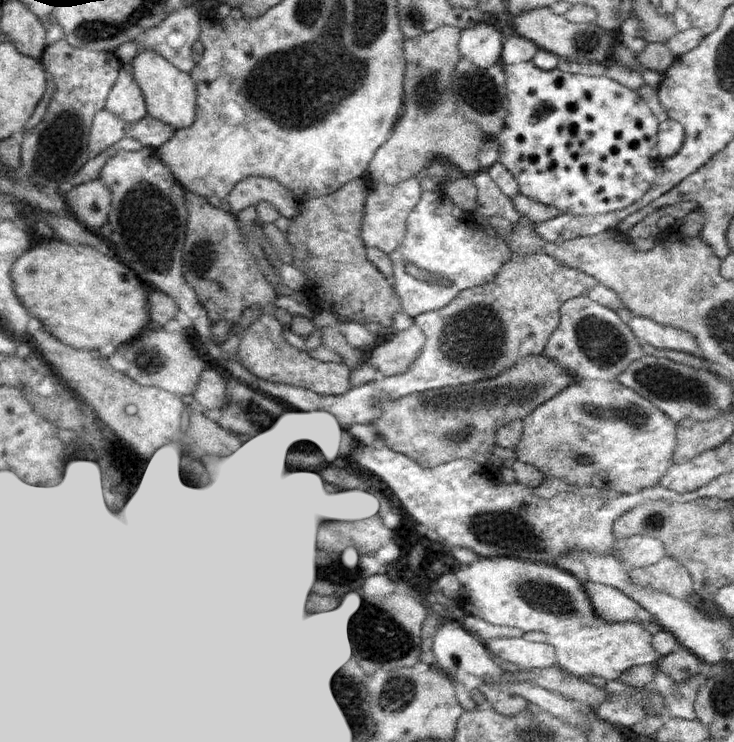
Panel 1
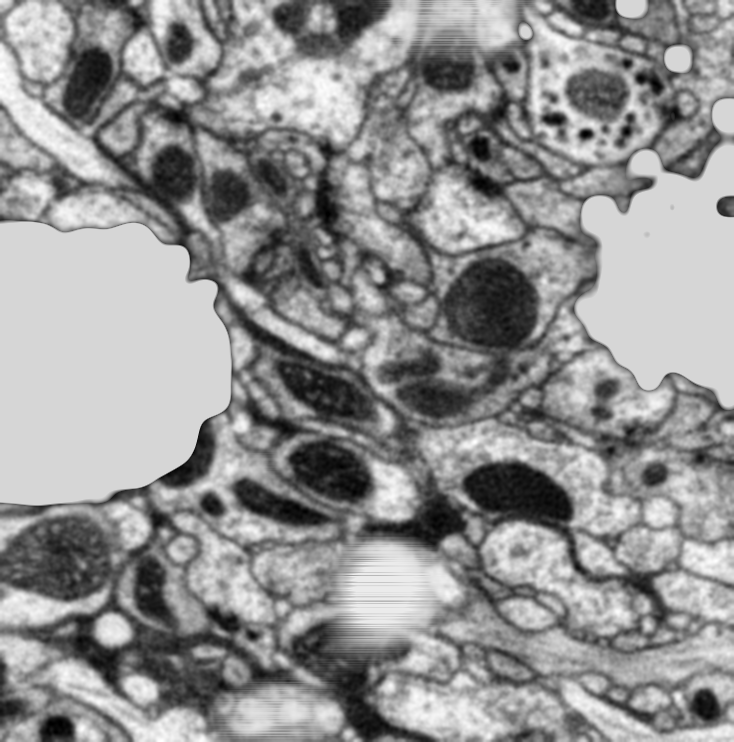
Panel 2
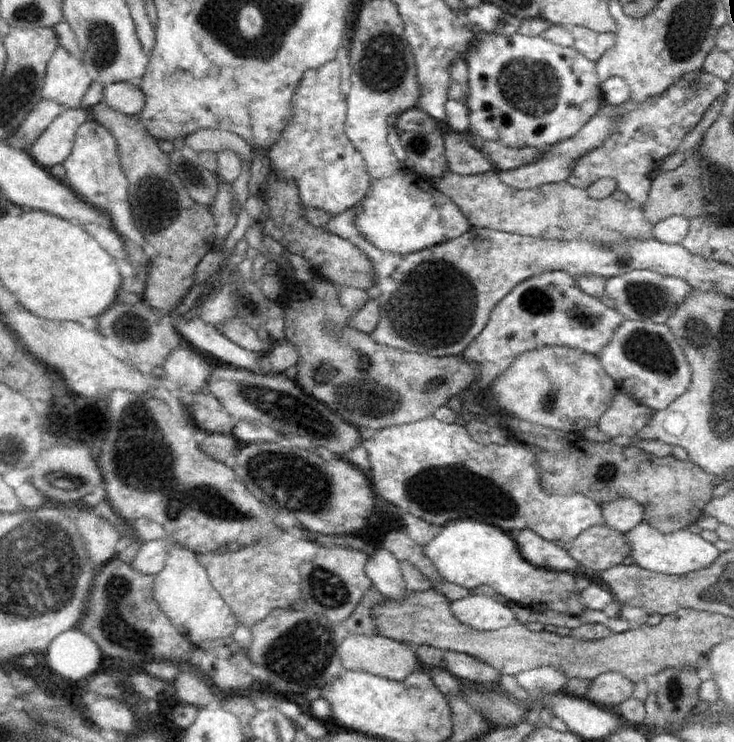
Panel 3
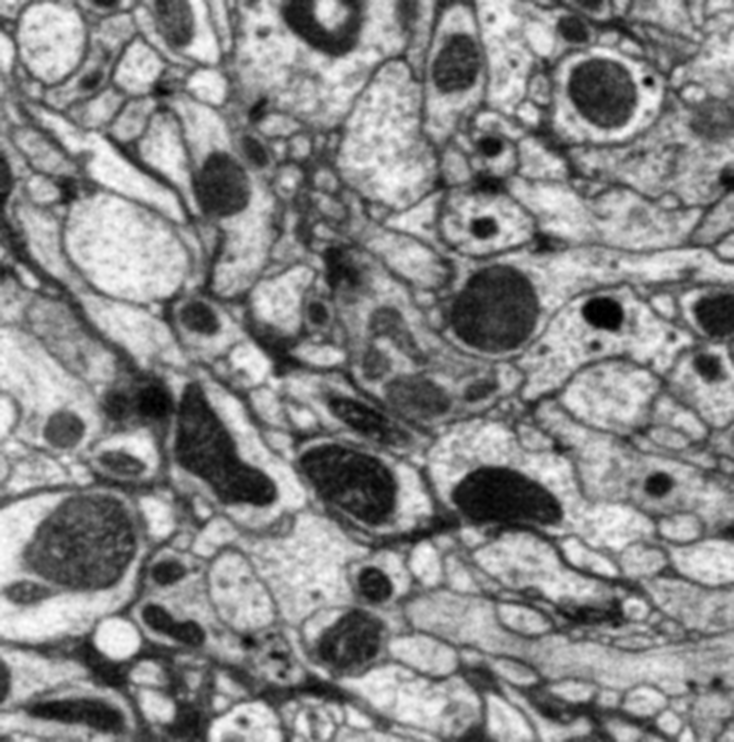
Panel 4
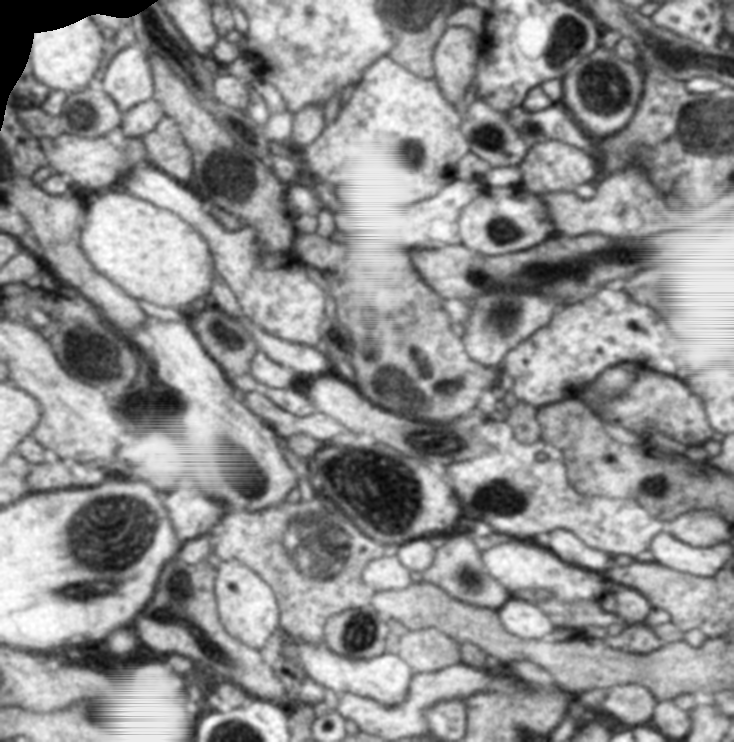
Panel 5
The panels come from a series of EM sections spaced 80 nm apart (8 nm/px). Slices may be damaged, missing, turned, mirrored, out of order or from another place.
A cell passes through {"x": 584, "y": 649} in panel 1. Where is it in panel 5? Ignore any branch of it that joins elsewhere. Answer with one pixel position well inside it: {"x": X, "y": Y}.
{"x": 518, "y": 565}

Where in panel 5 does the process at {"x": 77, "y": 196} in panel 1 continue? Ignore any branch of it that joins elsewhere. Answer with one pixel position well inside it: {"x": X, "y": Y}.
{"x": 140, "y": 122}

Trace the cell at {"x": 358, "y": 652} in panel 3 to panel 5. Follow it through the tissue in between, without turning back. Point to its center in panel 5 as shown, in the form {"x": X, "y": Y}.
{"x": 429, "y": 650}

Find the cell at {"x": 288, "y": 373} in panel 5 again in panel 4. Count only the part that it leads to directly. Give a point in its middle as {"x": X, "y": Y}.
{"x": 250, "y": 364}

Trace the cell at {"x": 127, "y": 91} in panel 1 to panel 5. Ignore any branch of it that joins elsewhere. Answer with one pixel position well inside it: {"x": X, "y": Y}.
{"x": 129, "y": 79}

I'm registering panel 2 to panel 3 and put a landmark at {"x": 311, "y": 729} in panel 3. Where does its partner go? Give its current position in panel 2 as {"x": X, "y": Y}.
{"x": 351, "y": 723}

